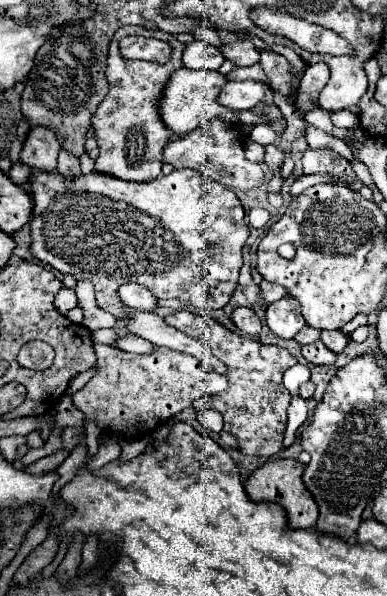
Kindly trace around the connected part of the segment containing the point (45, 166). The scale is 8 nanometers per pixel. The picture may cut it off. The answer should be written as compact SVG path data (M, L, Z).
M34 128L30 130L22 146L20 162L40 172L54 172L58 152L60 152L60 144L56 140L56 134L50 132L48 128Z

